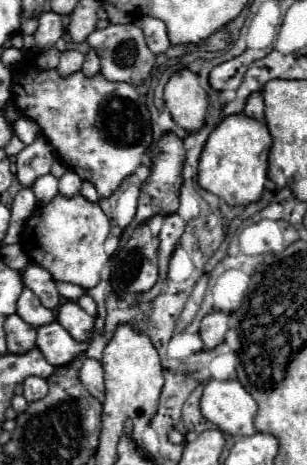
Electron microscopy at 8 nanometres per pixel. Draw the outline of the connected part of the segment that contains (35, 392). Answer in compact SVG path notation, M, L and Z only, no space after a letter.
M27 377L23 387L25 387L23 397L27 399L27 403L39 401L39 399L43 399L43 395L47 395L47 381L41 377Z

